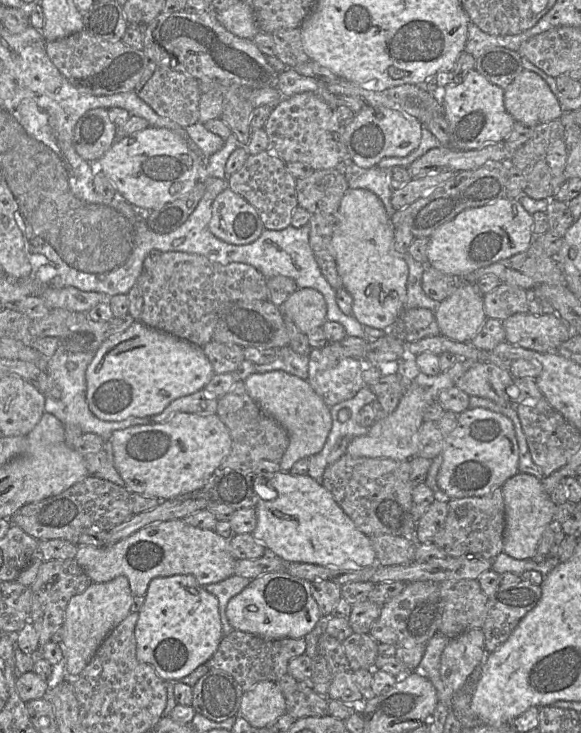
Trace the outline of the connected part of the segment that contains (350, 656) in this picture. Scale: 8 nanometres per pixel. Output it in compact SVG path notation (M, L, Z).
M369 633L357 634L342 641L345 654L353 671L359 669L373 670L379 655L378 642Z

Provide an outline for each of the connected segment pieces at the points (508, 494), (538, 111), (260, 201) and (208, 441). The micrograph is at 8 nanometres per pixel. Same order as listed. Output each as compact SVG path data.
M517 473L502 485L505 503L505 529L503 552L508 556L523 560L532 559L545 529L554 523L557 505L542 486L542 481L526 473Z
M523 70L504 90L506 111L526 126L535 127L563 114L556 95L535 72Z
M267 151L249 155L243 166L226 178L228 187L245 198L258 212L264 228L282 230L291 224L294 210L298 207L296 181L286 163Z
M178 412L166 422L153 422L115 430L108 441L113 447L115 467L125 483L124 487L130 493L154 496L160 500L175 499L180 495L200 490L209 477L220 469L232 446L229 430L217 413L199 415Z

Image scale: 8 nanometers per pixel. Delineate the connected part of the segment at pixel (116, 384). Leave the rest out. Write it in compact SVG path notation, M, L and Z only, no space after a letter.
M137 320L125 331L110 336L95 351L85 374L86 400L91 412L102 420L151 417L161 413L173 400L202 390L214 375L202 347Z

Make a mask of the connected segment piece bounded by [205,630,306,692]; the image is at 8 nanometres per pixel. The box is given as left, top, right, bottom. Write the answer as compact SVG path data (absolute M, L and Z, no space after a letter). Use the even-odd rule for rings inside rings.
M234 630L223 637L217 651L205 664L209 670L222 670L230 674L245 692L260 681L280 680L287 674L289 662L304 654L305 649L304 638L266 639Z

